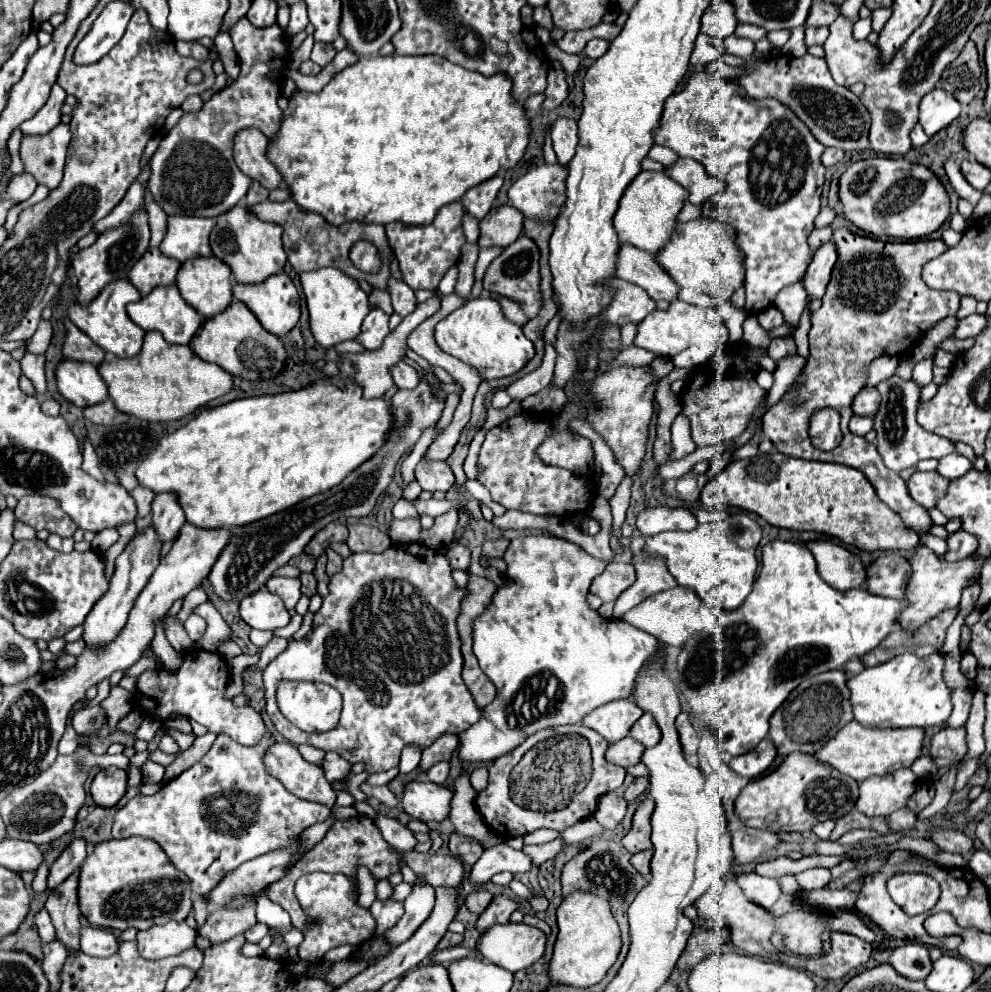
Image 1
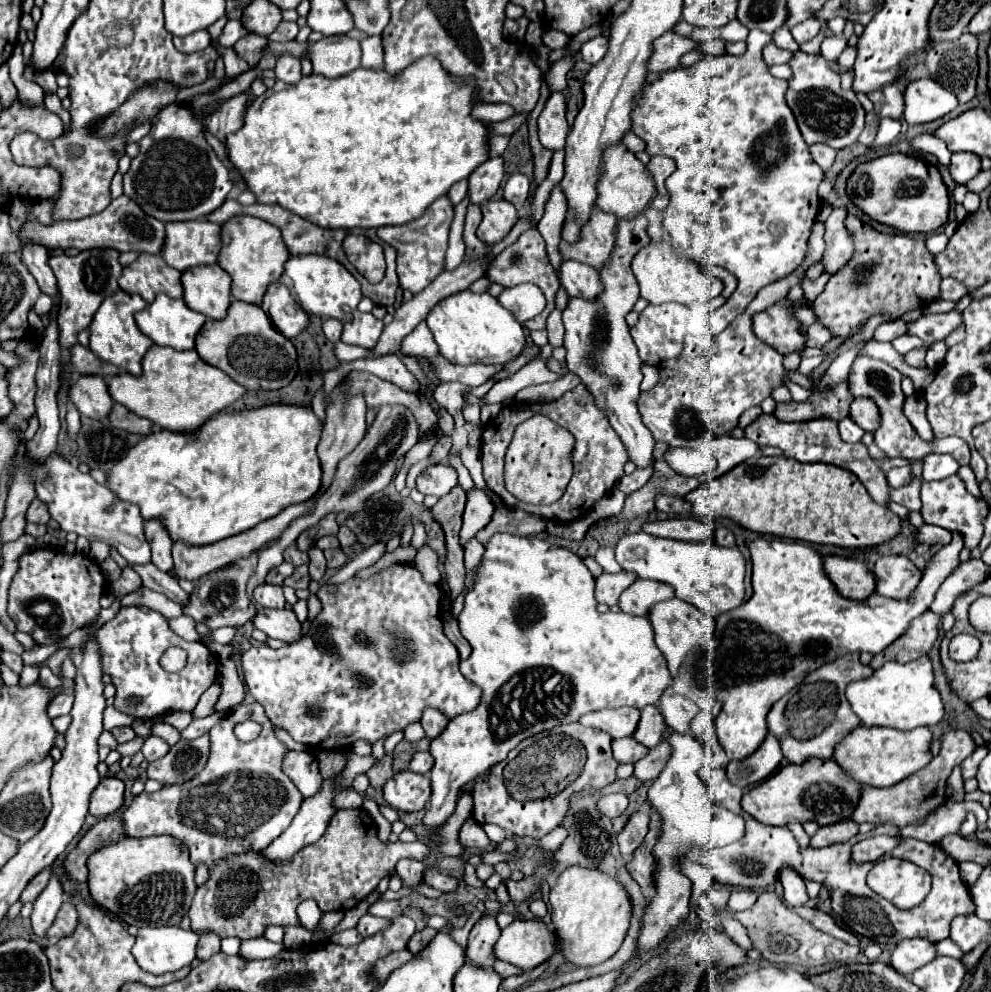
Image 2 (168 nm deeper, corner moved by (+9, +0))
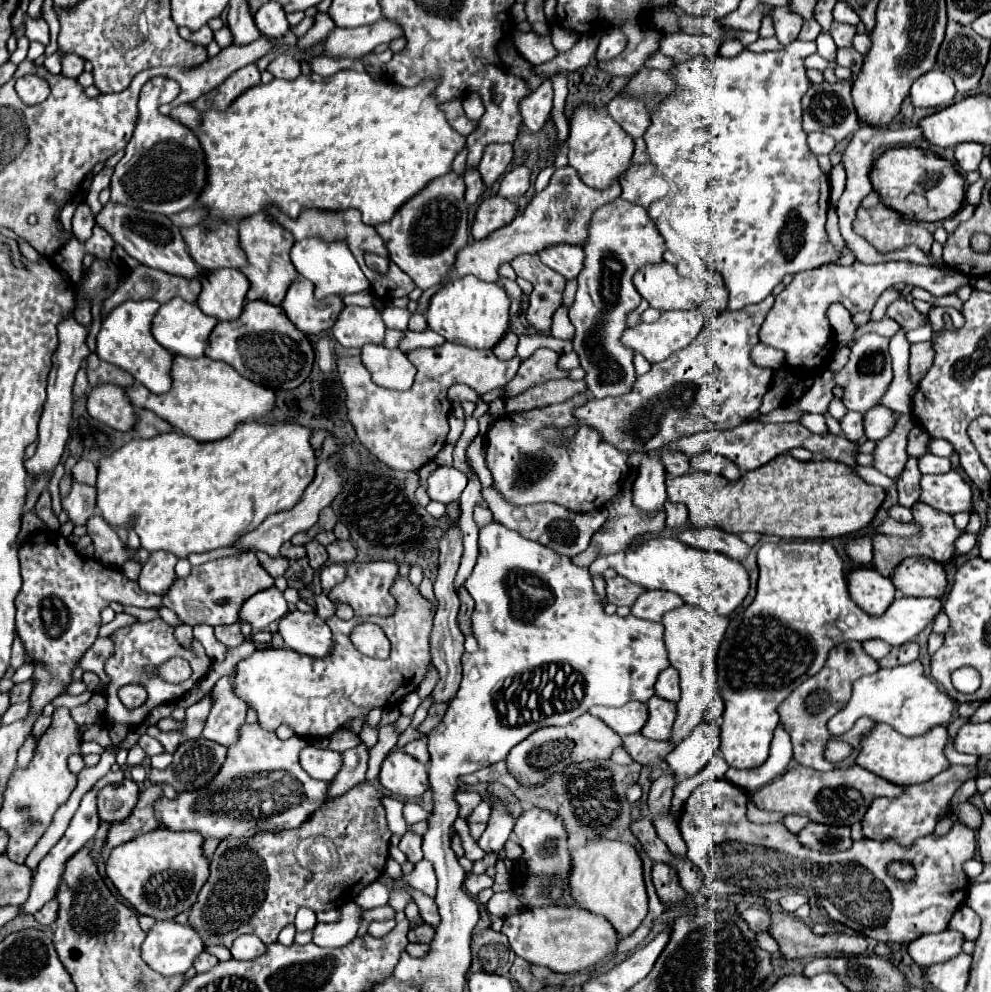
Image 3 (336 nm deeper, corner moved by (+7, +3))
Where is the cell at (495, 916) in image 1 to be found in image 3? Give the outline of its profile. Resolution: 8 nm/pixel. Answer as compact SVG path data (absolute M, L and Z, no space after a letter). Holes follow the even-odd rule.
M485 929L483 933L473 935L471 943L471 973L475 971L487 971L487 973L497 973L497 975L507 975L515 953L511 955L509 941L503 933L495 933L493 929Z

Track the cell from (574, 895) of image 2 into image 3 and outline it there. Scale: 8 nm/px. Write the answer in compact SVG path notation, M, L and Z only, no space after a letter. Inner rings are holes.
M597 837L571 853L573 871L569 877L571 893L579 907L599 913L611 921L619 937L631 935L647 915L647 891L643 881L643 863L633 845Z

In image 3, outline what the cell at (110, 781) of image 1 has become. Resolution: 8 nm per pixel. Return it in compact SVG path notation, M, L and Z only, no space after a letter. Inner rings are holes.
M125 777L123 783L119 785L103 787L103 791L99 791L97 795L101 821L107 823L125 821L131 815L137 799L139 799L139 787L131 777Z

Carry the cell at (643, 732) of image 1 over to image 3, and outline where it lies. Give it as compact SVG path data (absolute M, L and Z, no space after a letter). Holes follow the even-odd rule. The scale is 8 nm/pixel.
M653 695L649 699L649 721L641 729L641 735L649 739L659 739L659 741L669 741L671 739L671 729L675 723L675 709L677 705L673 701L663 701L661 697Z

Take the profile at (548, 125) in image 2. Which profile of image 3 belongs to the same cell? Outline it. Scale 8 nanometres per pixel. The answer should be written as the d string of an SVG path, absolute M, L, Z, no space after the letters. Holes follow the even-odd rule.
M543 81L535 91L531 91L523 101L519 101L519 111L523 117L523 123L529 131L539 131L553 107L553 87L551 81Z

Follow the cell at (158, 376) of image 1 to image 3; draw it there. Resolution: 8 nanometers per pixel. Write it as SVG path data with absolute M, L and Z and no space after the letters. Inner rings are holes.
M175 355L171 375L173 375L171 391L155 395L147 391L143 385L139 385L129 387L127 397L131 397L137 409L149 409L157 413L161 419L169 421L173 427L181 429L185 435L199 441L219 441L221 437L231 435L239 423L255 421L275 409L277 401L275 391L255 385L245 377L239 377L239 373L223 361L213 361L209 357L187 359Z

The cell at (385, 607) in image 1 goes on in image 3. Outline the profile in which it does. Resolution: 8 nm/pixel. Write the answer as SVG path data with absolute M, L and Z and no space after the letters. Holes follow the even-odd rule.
M397 577L391 593L399 603L391 617L355 615L351 621L341 621L337 615L329 617L327 625L331 625L335 649L333 655L325 659L313 659L285 647L255 651L237 665L235 695L257 711L263 729L275 731L285 723L299 737L331 737L349 719L365 717L373 707L397 705L407 693L417 689L425 677L425 667L431 661L431 603L405 577ZM361 623L375 623L383 629L391 641L391 655L387 659L371 659L355 649L349 635ZM411 681L413 685L403 685Z

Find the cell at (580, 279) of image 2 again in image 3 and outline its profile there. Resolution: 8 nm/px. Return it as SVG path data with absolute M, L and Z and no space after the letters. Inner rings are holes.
M551 245L551 249L543 249L543 253L539 253L539 259L565 279L573 279L583 269L585 253L579 245Z

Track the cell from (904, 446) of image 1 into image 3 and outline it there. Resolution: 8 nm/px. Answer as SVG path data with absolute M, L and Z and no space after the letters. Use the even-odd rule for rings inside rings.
M865 333L853 343L849 363L839 373L839 385L843 385L845 389L843 403L848 410L865 413L874 406L874 403L879 403L881 395L887 391L889 383L893 381L891 357L887 353L887 345L889 345L889 339L877 333Z

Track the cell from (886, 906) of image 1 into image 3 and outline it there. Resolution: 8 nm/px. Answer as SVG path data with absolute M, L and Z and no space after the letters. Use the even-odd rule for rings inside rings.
M713 779L699 785L689 795L683 815L679 817L681 837L687 843L687 857L703 873L705 887L711 889L715 895L755 895L767 901L777 901L789 891L801 895L813 893L821 907L827 911L829 919L853 931L859 931L865 937L893 943L909 943L925 933L939 933L947 929L955 909L965 901L967 875L963 873L961 865L971 859L975 851L975 831L969 825L953 823L951 831L945 837L921 837L911 849L903 849L895 841L861 839L843 853L817 853L799 845L797 837L789 833L781 823L751 823L745 815L745 801L747 793L743 789L735 785L723 785L723 781ZM889 861L907 861L915 869L915 881L895 881L887 873Z

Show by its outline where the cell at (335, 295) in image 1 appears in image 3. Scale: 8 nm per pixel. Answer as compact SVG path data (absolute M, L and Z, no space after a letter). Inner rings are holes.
M309 237L309 239L297 241L291 249L291 261L305 279L315 283L315 297L325 297L333 293L347 295L369 287L365 273L361 271L359 263L355 261L345 241L323 241L321 237Z

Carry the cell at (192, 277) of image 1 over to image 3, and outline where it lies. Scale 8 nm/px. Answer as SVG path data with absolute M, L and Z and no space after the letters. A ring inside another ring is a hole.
M215 269L207 271L199 281L203 285L197 299L199 309L219 321L235 321L249 291L247 277L239 269Z

